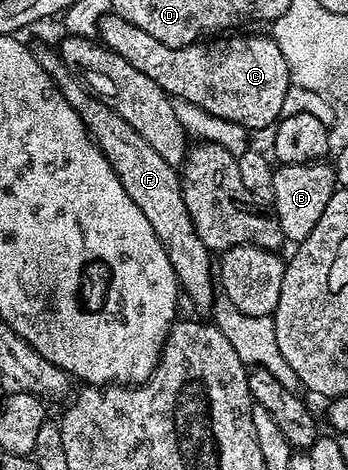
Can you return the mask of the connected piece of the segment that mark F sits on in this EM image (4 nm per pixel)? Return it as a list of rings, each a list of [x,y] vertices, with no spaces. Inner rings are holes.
[[[49,46],[36,47],[35,50],[39,64],[49,73],[55,85],[61,89],[63,96],[75,112],[85,121],[94,142],[101,147],[109,162],[119,176],[123,188],[135,204],[139,204],[139,210],[151,220],[151,228],[155,228],[155,236],[163,244],[167,252],[167,260],[171,260],[171,268],[175,268],[178,287],[189,297],[189,302],[197,310],[212,311],[219,290],[215,285],[215,258],[207,248],[207,244],[199,238],[199,232],[191,218],[191,212],[187,210],[187,204],[183,200],[182,175],[178,167],[167,164],[119,112],[111,109],[107,103],[101,101],[96,94],[90,92],[85,83],[66,66],[60,53]]]

